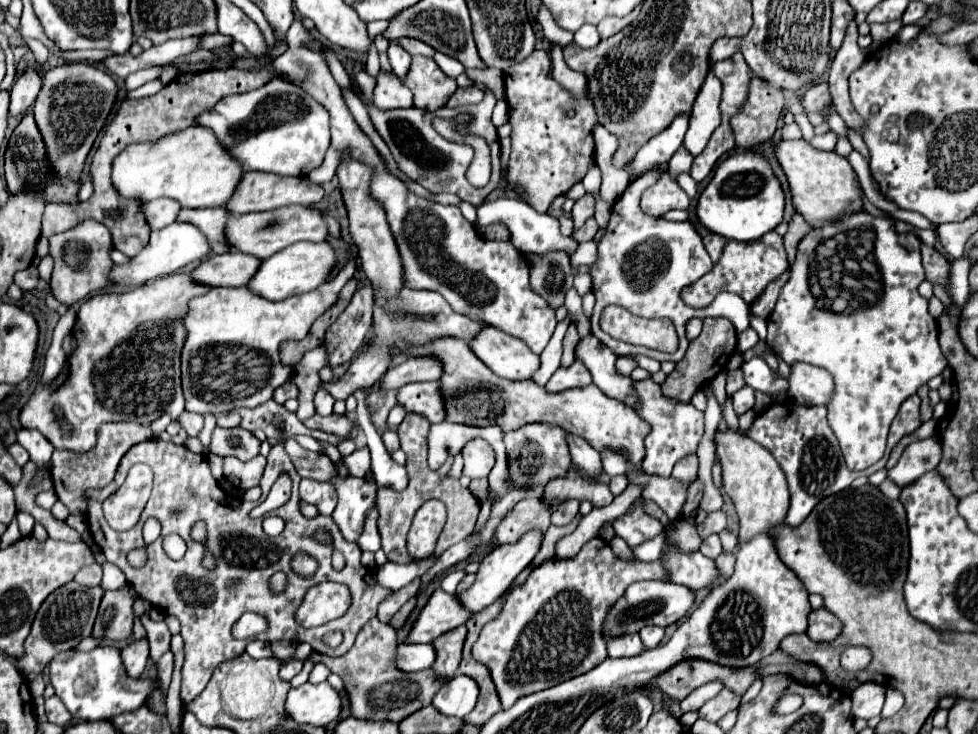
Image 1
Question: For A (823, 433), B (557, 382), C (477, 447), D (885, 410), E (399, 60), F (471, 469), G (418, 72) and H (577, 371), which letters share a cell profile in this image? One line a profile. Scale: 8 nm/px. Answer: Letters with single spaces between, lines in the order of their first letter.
A
B H
C F
D
E
G

